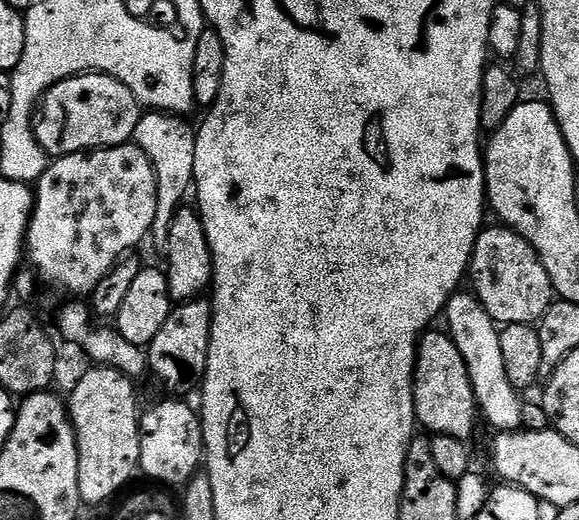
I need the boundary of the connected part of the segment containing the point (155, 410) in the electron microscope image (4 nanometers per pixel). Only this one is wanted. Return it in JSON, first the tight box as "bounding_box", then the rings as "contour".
{"bounding_box":[140,400,205,487],"contour":[[[164,400],[140,416],[140,470],[144,476],[181,487],[198,473],[205,457],[202,418],[184,400]]]}

